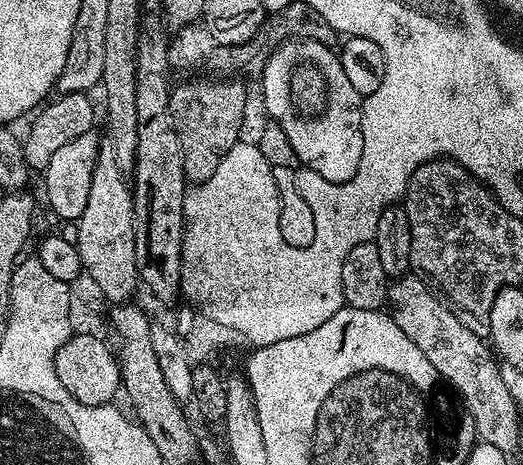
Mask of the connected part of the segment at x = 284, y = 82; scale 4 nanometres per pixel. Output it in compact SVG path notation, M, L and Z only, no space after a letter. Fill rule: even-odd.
M288 39L269 57L261 82L263 82L263 103L271 114L268 116L279 123L281 129L285 129L285 137L289 137L289 145L293 145L293 153L297 153L300 164L316 171L324 179L348 183L361 165L363 105L357 89L353 89L349 77L345 77L345 69L338 54L317 41Z

